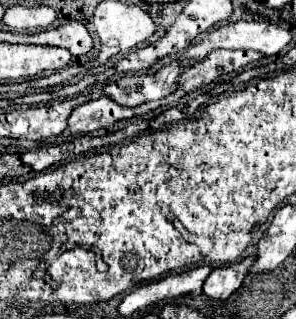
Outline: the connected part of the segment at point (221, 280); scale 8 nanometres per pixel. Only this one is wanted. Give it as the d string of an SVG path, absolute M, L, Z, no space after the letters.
M248 256L242 262L236 262L232 266L214 268L212 274L206 278L204 294L214 300L226 300L230 294L234 294L242 286L246 272L254 260L256 260L254 256Z

